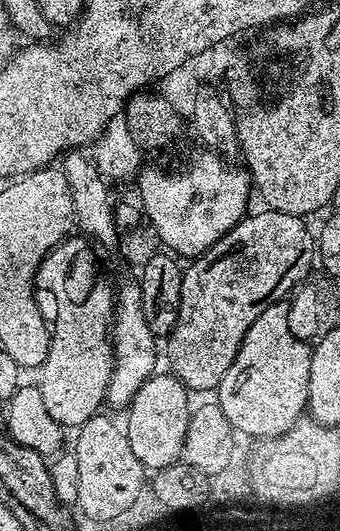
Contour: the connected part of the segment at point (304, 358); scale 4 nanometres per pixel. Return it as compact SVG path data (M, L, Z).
M271 304L246 330L242 346L230 362L230 370L222 374L222 382L214 390L215 403L220 405L226 422L241 437L257 436L263 442L271 441L289 432L305 415L310 386L312 348L290 332L287 317L288 304Z

